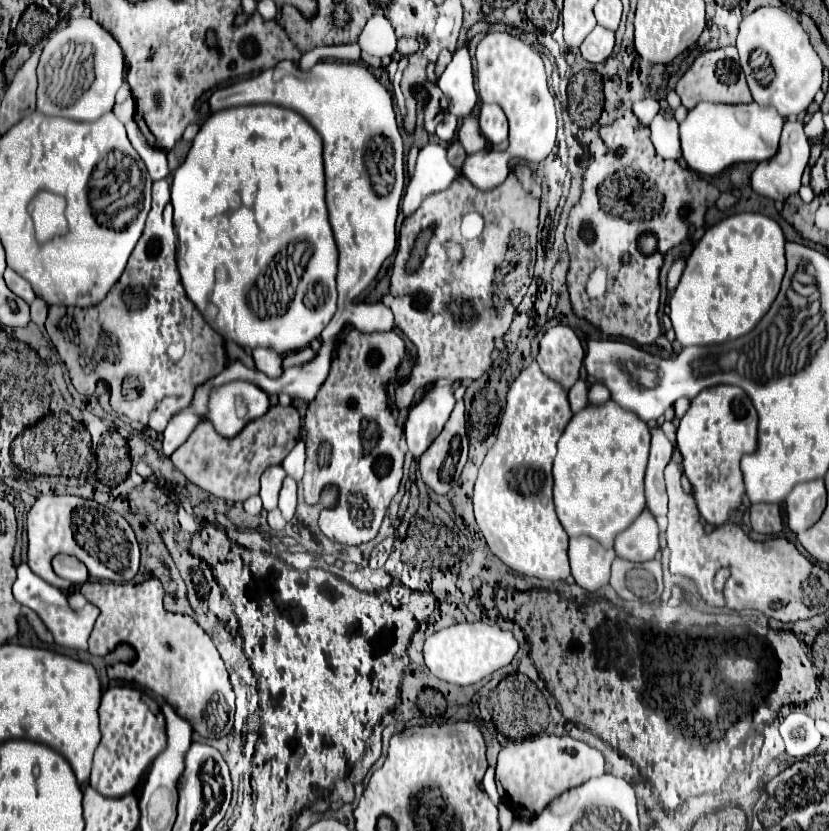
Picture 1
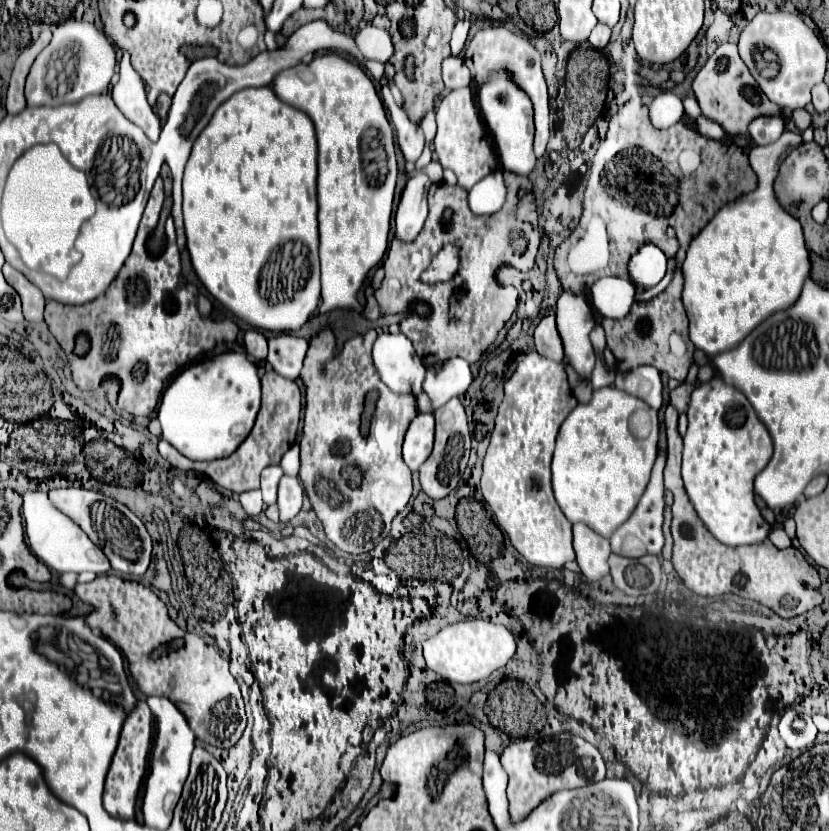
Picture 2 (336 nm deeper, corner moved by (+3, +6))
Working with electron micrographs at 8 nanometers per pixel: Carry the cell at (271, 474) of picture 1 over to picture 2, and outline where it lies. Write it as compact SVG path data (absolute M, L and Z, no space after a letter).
M268 466L262 472L262 494L264 494L264 504L274 504L276 502L276 488L282 478L282 468L280 466Z

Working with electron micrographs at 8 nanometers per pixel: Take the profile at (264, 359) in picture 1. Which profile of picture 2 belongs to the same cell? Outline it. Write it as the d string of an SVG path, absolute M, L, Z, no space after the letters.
M248 330L244 336L244 346L248 350L250 356L258 358L258 360L266 360L268 354L268 344L266 344L266 336L260 334L258 330Z

